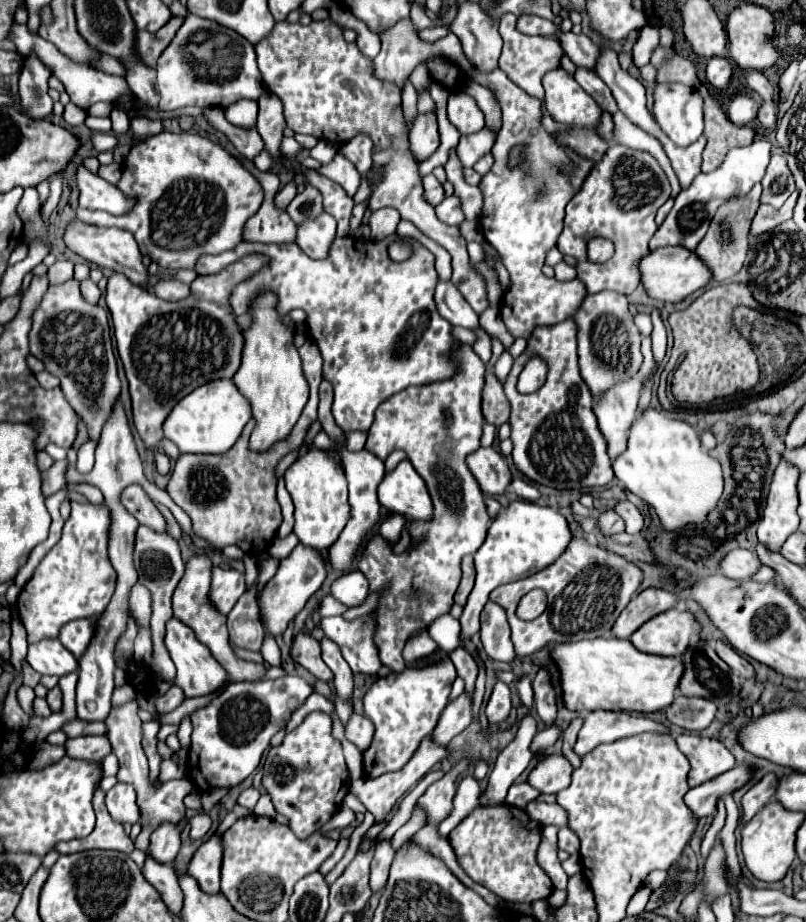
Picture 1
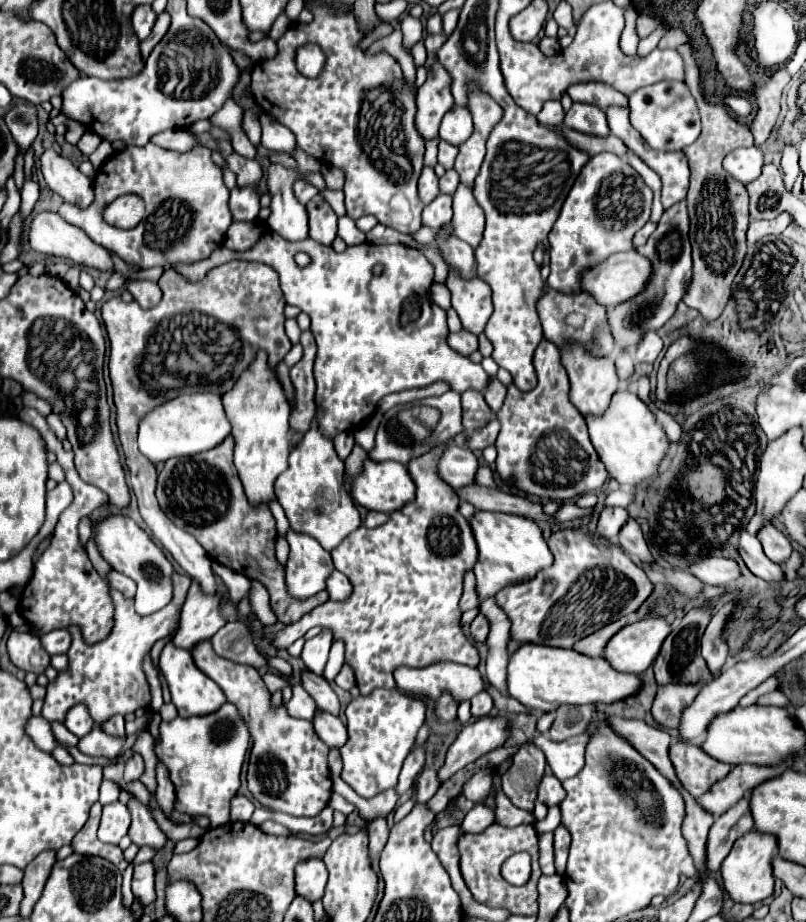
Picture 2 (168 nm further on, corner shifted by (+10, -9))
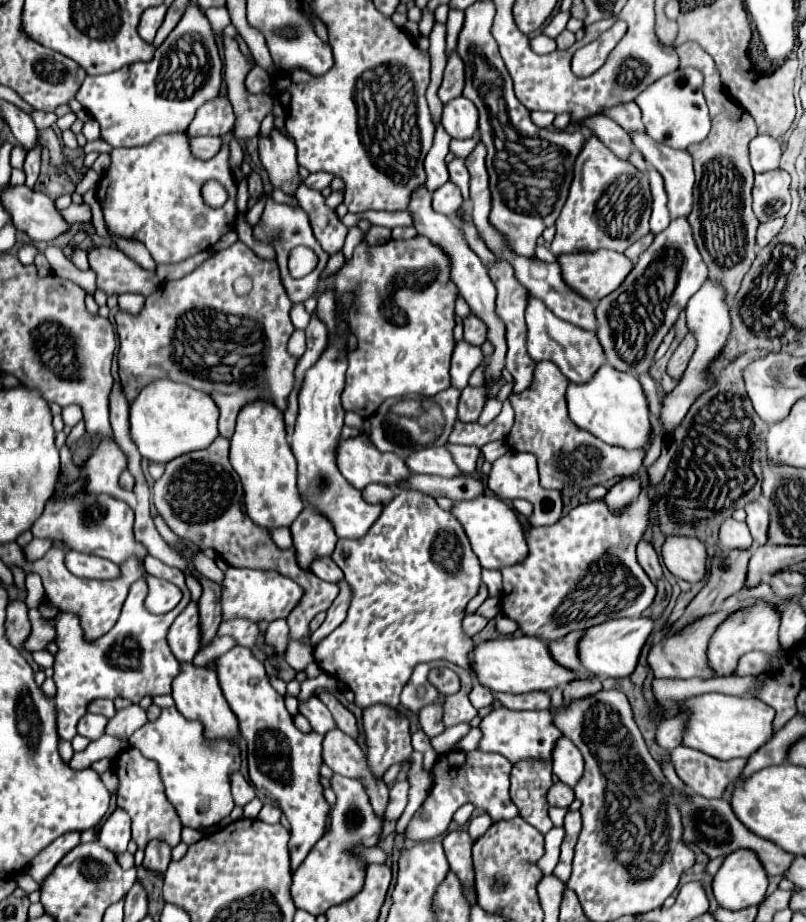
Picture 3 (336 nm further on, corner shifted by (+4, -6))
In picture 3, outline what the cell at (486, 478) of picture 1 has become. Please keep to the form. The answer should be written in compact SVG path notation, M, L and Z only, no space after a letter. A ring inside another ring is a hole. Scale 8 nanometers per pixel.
M423 447L403 457L403 461L413 473L427 473L439 477L455 477L461 473L445 447Z

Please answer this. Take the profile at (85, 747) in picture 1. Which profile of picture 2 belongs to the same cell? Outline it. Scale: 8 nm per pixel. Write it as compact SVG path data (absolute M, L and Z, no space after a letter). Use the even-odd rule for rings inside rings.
M93 728L91 734L83 736L77 744L77 748L87 754L87 756L95 756L95 758L115 758L125 742L119 742L119 738L111 738L109 734L105 734L101 728Z

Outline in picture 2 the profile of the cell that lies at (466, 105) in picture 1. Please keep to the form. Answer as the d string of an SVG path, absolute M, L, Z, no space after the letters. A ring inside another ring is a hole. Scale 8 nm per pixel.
M453 106L443 116L443 122L441 122L441 128L439 128L439 138L453 144L453 146L459 146L471 134L473 134L473 120L471 120L469 110L461 108L461 106Z

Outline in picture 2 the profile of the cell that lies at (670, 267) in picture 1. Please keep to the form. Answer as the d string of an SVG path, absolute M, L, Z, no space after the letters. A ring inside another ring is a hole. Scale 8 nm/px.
M631 250L631 252L623 252L623 254L613 254L607 262L603 262L603 266L589 270L583 276L583 290L593 294L593 298L597 298L603 306L613 308L613 306L619 306L619 302L627 302L627 300L639 296L647 288L651 276L653 276L651 260L643 258L641 254Z

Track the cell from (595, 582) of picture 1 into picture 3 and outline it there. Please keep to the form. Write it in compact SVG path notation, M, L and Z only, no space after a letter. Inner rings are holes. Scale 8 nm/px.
M647 487L621 511L609 511L603 499L573 507L549 527L525 533L529 555L501 569L503 615L515 619L523 635L545 641L559 639L597 623L619 617L639 617L655 599L655 585L641 571L635 549L649 525L651 499Z

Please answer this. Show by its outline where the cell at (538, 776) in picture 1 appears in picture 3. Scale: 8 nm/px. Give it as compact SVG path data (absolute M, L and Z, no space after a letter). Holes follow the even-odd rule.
M557 781L549 793L547 793L547 801L551 807L563 807L567 809L571 803L573 803L575 795L573 795L573 789L571 787L565 787L561 781Z

